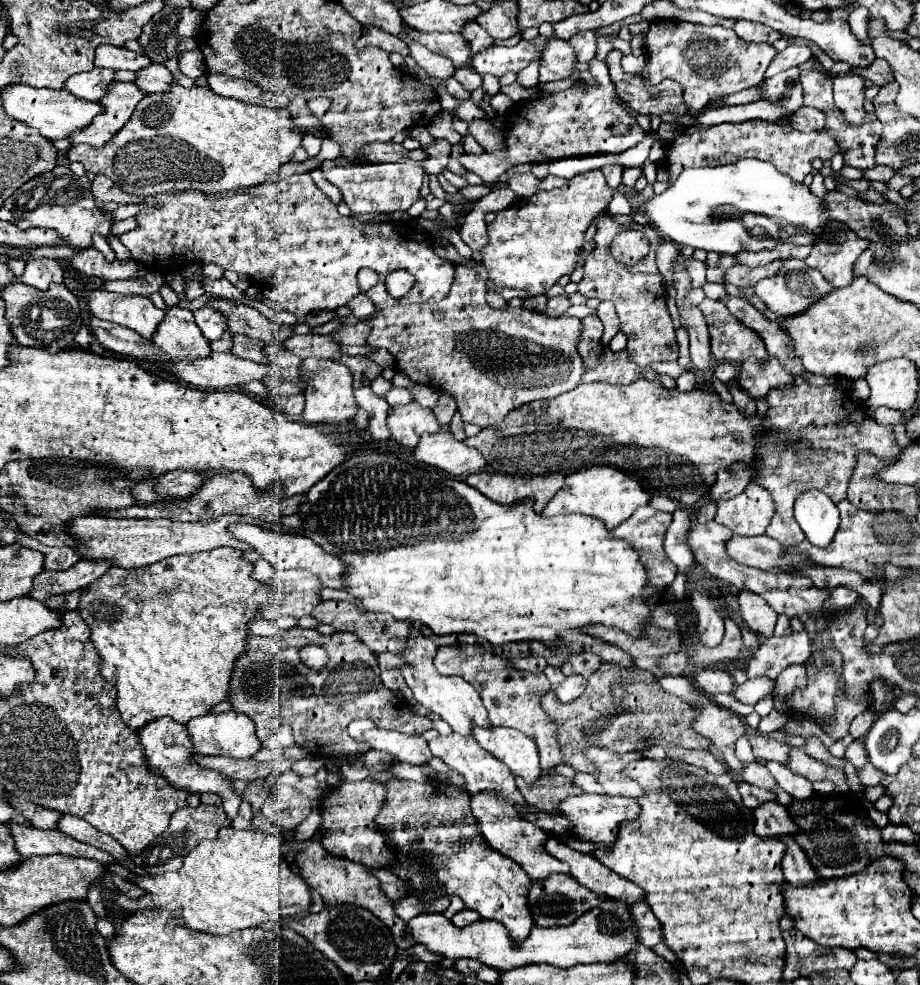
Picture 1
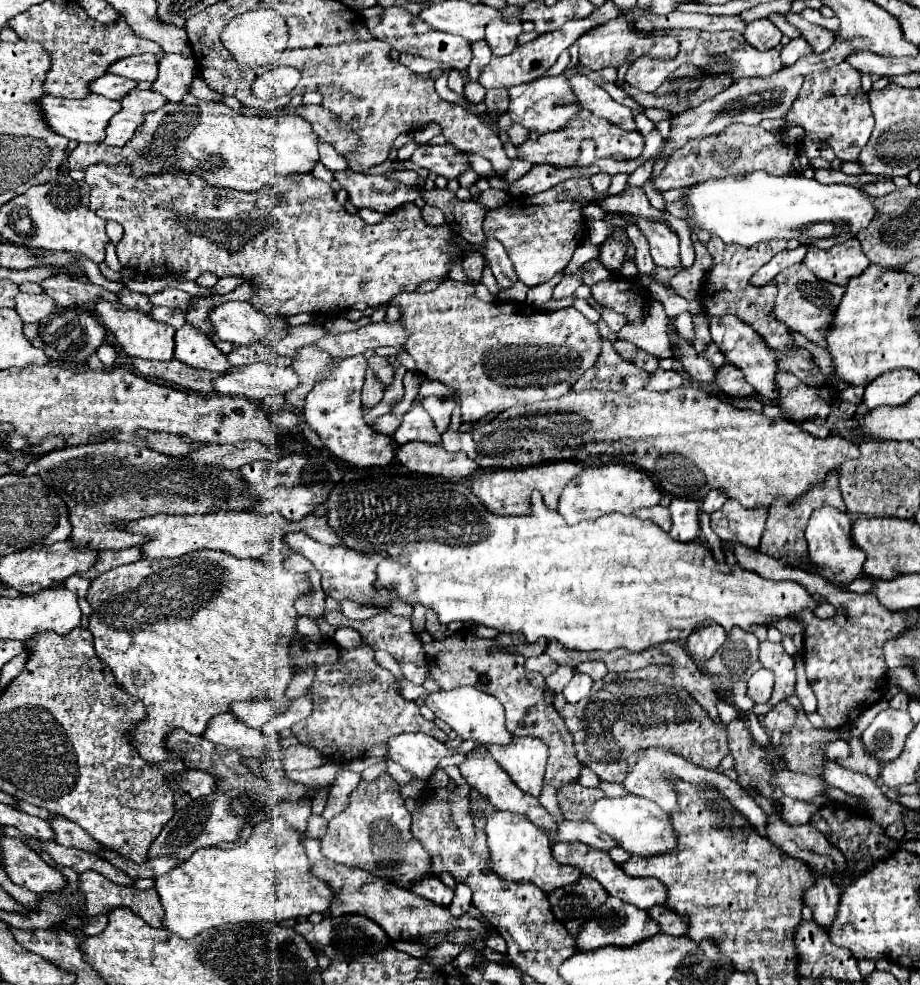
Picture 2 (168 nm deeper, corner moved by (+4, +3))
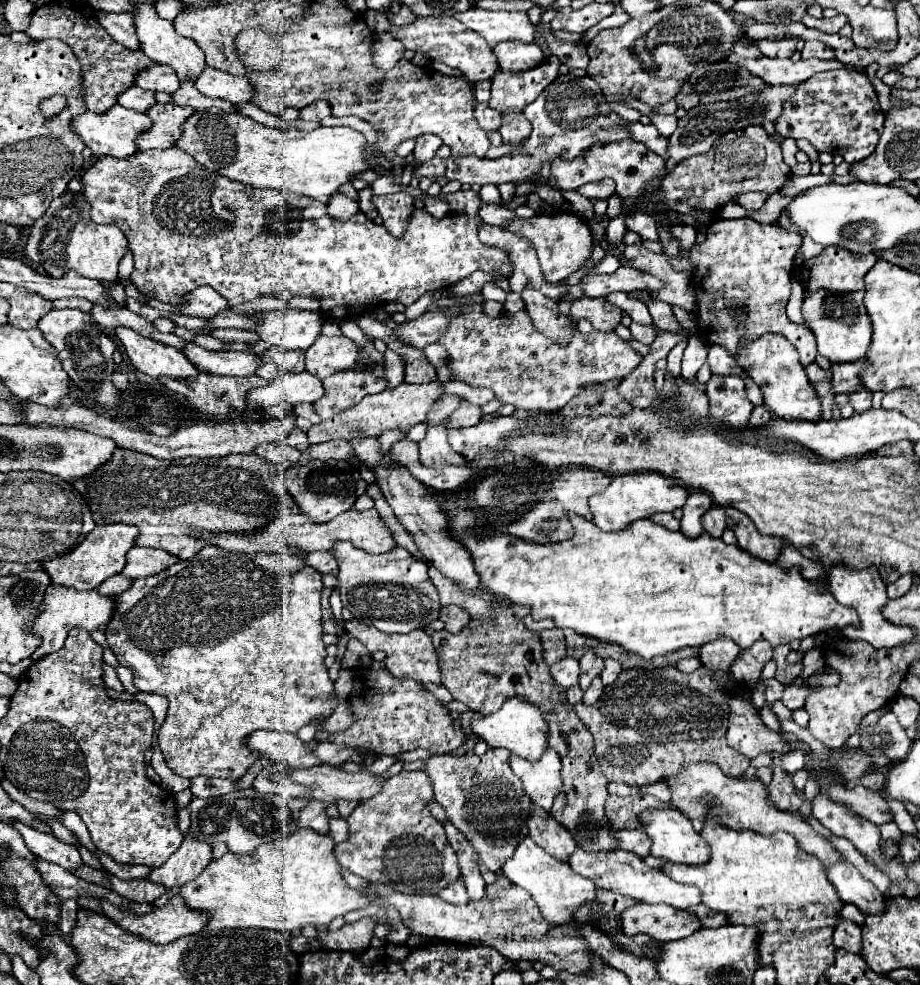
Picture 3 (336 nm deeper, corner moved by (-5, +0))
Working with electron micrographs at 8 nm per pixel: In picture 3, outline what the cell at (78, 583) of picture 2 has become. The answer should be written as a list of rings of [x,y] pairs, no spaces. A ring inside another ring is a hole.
[[[117,575],[117,577],[111,577],[111,579],[103,581],[103,583],[97,587],[97,593],[101,593],[101,595],[121,593],[121,591],[125,591],[129,585],[131,585],[131,579],[125,579],[123,575]]]

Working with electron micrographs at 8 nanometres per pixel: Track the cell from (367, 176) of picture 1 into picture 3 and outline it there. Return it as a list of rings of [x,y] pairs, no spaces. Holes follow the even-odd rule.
[[[393,193],[393,195],[373,195],[371,203],[379,211],[383,225],[395,237],[401,235],[407,227],[407,219],[413,211],[413,197],[407,193]]]

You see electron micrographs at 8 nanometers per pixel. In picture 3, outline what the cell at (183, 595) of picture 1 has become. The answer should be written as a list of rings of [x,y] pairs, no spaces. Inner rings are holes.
[[[207,545],[201,549],[201,553],[197,553],[195,559],[177,561],[169,569],[165,569],[157,575],[151,575],[151,577],[133,579],[133,583],[127,591],[113,597],[113,601],[117,601],[117,609],[113,611],[113,617],[105,629],[107,645],[115,653],[119,663],[133,671],[135,687],[139,691],[165,695],[169,699],[167,717],[161,725],[159,749],[163,753],[167,767],[175,775],[187,777],[187,779],[193,779],[199,775],[239,779],[245,775],[249,765],[259,759],[255,753],[251,753],[245,747],[245,737],[249,733],[253,733],[257,729],[277,729],[277,731],[295,733],[297,729],[301,729],[303,725],[309,725],[317,717],[331,715],[335,711],[335,707],[337,707],[335,689],[333,689],[333,683],[331,683],[327,669],[323,665],[323,659],[327,657],[327,653],[325,653],[325,645],[321,641],[321,635],[323,635],[323,631],[321,631],[321,603],[319,603],[321,589],[323,589],[321,573],[317,569],[305,565],[305,561],[301,557],[285,555],[285,553],[279,553],[279,555],[275,555],[275,553],[255,553],[255,555],[229,553],[229,551],[221,551],[217,547]]]

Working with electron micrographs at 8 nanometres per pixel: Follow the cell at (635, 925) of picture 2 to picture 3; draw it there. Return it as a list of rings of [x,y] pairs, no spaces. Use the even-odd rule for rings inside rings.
[[[637,903],[621,915],[621,927],[627,937],[649,935],[657,941],[675,941],[695,933],[699,921],[691,911],[673,909],[669,905]]]

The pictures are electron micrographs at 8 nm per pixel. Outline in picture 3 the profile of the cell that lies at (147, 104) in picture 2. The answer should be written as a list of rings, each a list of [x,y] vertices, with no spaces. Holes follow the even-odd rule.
[[[157,103],[149,109],[149,117],[153,125],[137,137],[137,149],[167,149],[173,147],[175,139],[181,135],[181,123],[193,113],[189,107],[179,107],[175,103]]]

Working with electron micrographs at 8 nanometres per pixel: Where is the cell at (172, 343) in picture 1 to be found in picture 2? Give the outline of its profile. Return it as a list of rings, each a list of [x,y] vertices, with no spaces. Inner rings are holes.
[[[184,324],[180,330],[176,330],[174,336],[174,356],[192,366],[192,368],[202,368],[210,372],[228,372],[230,362],[226,354],[222,354],[208,336],[198,332],[194,326]]]

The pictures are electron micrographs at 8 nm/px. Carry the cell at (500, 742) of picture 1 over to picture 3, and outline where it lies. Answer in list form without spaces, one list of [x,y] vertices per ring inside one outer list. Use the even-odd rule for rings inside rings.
[[[549,747],[537,761],[525,761],[523,757],[511,755],[509,765],[513,773],[521,779],[523,789],[531,797],[531,801],[541,809],[549,811],[555,795],[561,789],[561,759],[557,751]]]

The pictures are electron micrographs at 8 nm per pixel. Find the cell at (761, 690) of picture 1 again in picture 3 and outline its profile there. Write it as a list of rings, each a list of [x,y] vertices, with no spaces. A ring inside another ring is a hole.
[[[789,685],[789,687],[785,687],[783,697],[781,697],[783,705],[789,707],[789,709],[803,707],[803,705],[805,705],[805,699],[807,699],[807,689],[797,687],[797,685]]]

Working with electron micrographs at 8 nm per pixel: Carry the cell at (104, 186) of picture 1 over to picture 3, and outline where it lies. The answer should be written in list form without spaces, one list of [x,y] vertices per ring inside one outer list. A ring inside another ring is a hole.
[[[173,147],[173,149],[151,149],[151,151],[137,151],[133,153],[133,157],[125,157],[125,159],[113,159],[113,157],[103,157],[99,161],[93,163],[93,167],[81,177],[83,183],[83,195],[85,199],[91,203],[91,219],[95,223],[113,223],[117,225],[127,241],[129,241],[129,249],[133,251],[133,259],[135,259],[135,267],[131,273],[131,281],[135,283],[135,287],[143,293],[143,295],[151,295],[157,297],[163,303],[171,303],[171,305],[179,305],[181,297],[193,289],[197,289],[199,285],[211,285],[217,293],[221,293],[229,305],[239,305],[239,303],[247,303],[253,301],[257,297],[263,295],[283,295],[289,293],[293,297],[297,295],[305,295],[305,297],[317,297],[321,303],[319,313],[323,315],[331,315],[331,317],[347,317],[351,313],[359,313],[389,301],[397,301],[403,305],[411,305],[413,301],[417,301],[423,293],[427,291],[435,291],[435,289],[445,289],[455,285],[457,281],[465,279],[467,275],[471,275],[473,271],[481,269],[481,271],[493,271],[499,269],[501,275],[509,277],[511,275],[511,265],[507,255],[501,249],[493,249],[487,245],[481,245],[481,241],[477,239],[477,223],[481,221],[479,217],[463,217],[463,215],[447,215],[445,219],[435,219],[431,217],[425,209],[415,209],[409,217],[409,225],[403,233],[403,237],[393,237],[383,225],[375,225],[365,213],[355,213],[351,219],[341,221],[335,219],[327,213],[327,203],[321,205],[321,201],[313,201],[311,197],[301,197],[295,193],[285,193],[285,191],[271,191],[271,189],[253,189],[245,183],[237,183],[231,179],[225,179],[223,175],[211,173],[209,169],[205,169],[203,165],[199,165],[193,157],[189,157],[185,151]]]

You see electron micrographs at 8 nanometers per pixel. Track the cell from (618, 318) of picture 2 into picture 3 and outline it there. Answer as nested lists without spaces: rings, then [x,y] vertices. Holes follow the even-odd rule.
[[[631,323],[631,325],[629,325],[629,331],[631,331],[631,335],[633,335],[635,341],[641,341],[641,343],[645,343],[645,345],[651,345],[653,339],[655,339],[655,331],[653,331],[651,327],[647,327],[647,325]]]

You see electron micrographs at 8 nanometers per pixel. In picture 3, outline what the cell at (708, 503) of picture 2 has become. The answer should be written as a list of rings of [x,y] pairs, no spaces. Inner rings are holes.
[[[713,507],[713,509],[709,509],[709,511],[701,517],[701,523],[703,523],[705,531],[707,531],[711,537],[721,537],[723,531],[727,529],[725,507]]]

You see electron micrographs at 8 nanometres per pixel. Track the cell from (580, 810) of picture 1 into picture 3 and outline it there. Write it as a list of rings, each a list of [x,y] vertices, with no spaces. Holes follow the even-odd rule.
[[[663,807],[663,809],[645,809],[637,815],[639,829],[645,831],[645,835],[651,839],[651,855],[673,861],[673,863],[687,863],[687,865],[699,865],[709,859],[709,847],[701,839],[701,835],[693,829],[691,821],[677,811],[675,807]]]

